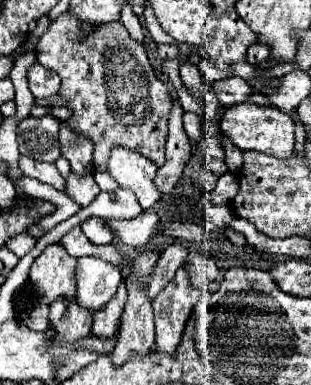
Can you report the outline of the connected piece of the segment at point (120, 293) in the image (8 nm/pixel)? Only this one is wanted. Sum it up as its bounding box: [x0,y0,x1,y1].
[91,279,127,337]

